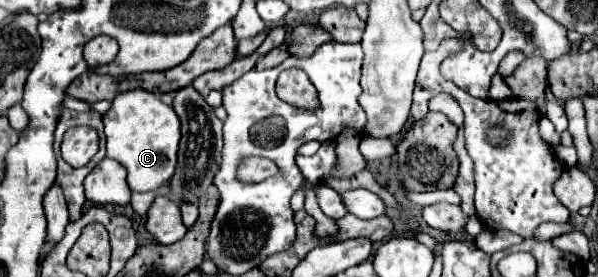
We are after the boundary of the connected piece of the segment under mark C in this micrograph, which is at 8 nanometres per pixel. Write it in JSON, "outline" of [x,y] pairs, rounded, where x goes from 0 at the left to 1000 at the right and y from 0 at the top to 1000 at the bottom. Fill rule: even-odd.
{"outline":[[[216,325],[199,339],[172,419],[179,491],[179,563],[212,614],[212,664],[222,693],[249,693],[279,664],[296,599],[299,426],[293,397],[266,361],[266,339],[246,325]]]}

